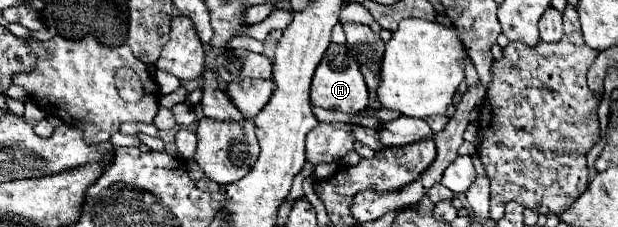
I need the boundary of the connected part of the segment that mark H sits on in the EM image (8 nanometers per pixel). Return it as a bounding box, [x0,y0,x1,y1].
[310,43,368,113]

